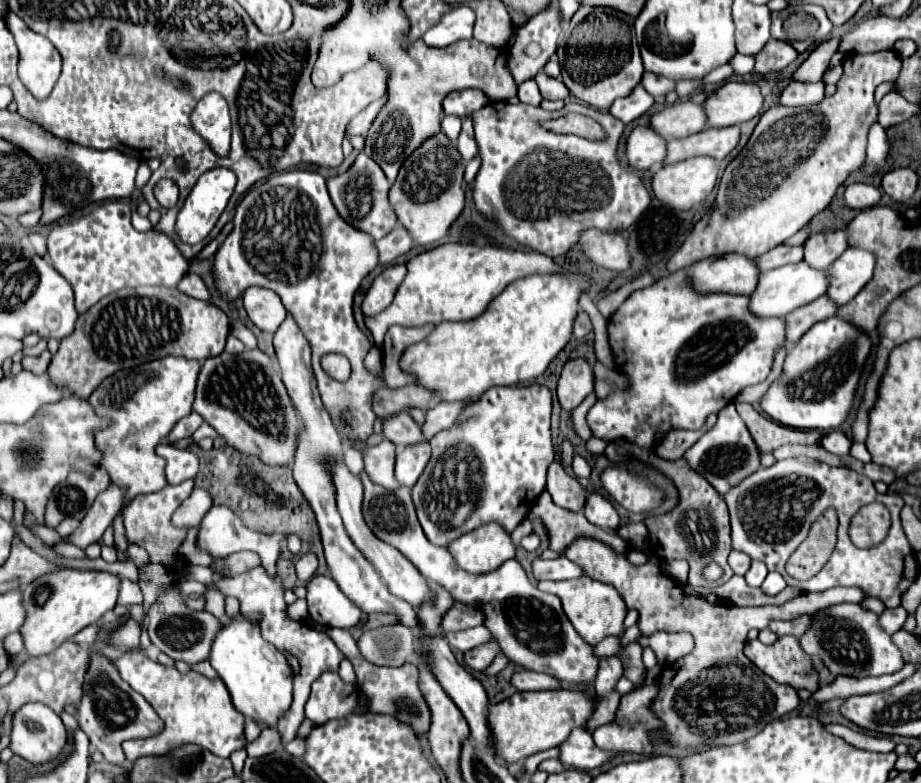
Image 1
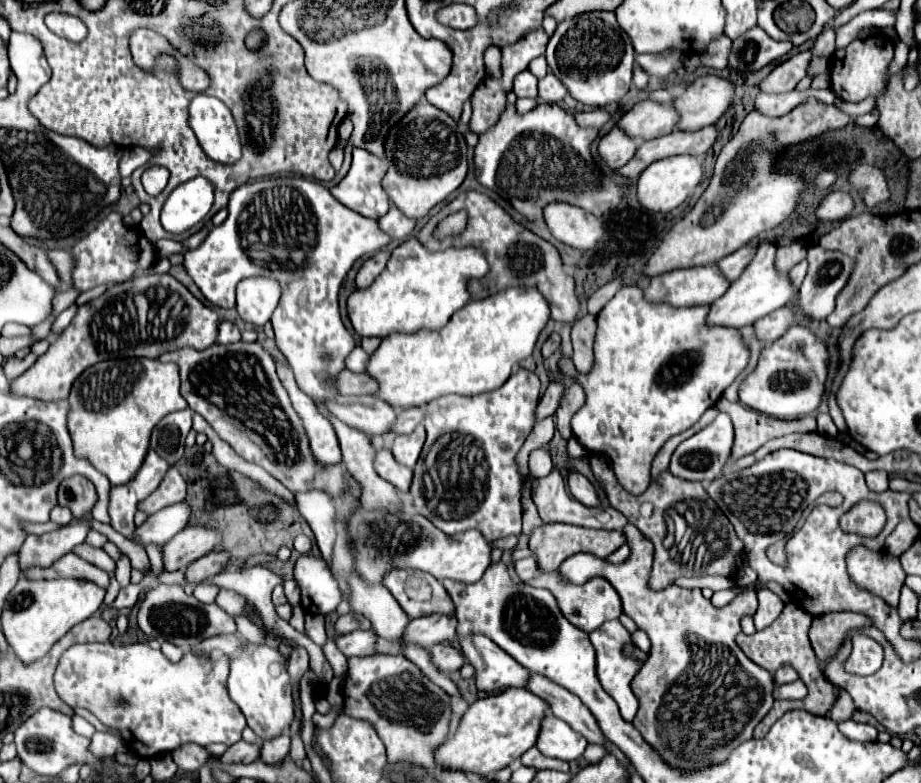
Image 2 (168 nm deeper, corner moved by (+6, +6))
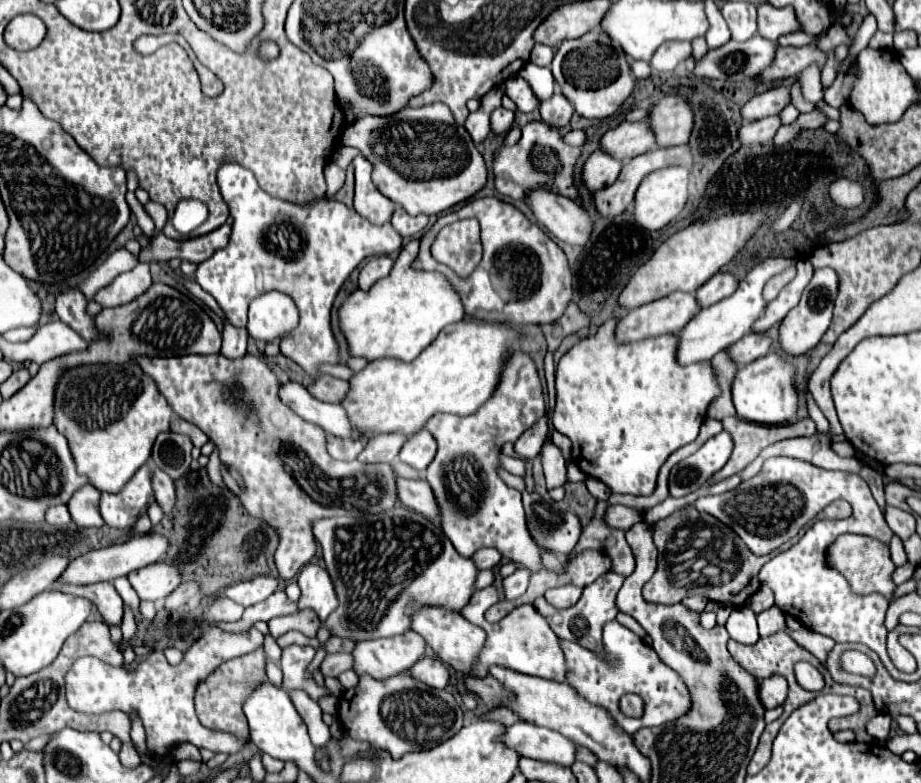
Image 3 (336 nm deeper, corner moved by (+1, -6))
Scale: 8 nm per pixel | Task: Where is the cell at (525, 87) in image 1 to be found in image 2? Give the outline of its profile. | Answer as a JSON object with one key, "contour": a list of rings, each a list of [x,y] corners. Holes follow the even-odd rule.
{"contour":[[[521,71],[513,81],[513,93],[517,97],[537,97],[537,77],[531,71]]]}

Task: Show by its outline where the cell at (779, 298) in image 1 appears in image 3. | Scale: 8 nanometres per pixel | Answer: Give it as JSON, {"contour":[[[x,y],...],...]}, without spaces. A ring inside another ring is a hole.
{"contour":[[[764,259],[764,261],[760,261],[758,265],[754,265],[748,271],[748,277],[738,285],[738,289],[730,297],[724,297],[722,301],[702,309],[700,315],[694,315],[684,325],[684,329],[680,329],[680,333],[676,333],[676,337],[678,337],[676,361],[680,365],[692,365],[692,363],[710,361],[718,351],[730,347],[732,343],[742,339],[746,333],[750,333],[752,323],[764,313],[764,307],[766,307],[766,301],[762,299],[762,287],[772,275],[778,275],[782,269],[784,267],[782,267],[780,259]]]}

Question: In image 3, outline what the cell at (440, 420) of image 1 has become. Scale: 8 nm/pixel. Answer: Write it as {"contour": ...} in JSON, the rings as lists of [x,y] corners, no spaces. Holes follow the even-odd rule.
{"contour":[[[400,433],[374,435],[364,445],[364,451],[358,455],[358,461],[362,461],[362,463],[390,463],[394,457],[398,457],[398,451],[404,445],[404,441],[406,441],[406,437]]]}

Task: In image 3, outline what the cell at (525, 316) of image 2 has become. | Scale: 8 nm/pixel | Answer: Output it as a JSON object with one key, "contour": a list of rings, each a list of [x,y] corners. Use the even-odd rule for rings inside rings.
{"contour":[[[458,321],[444,331],[426,347],[414,361],[402,363],[396,359],[376,359],[370,361],[360,373],[350,377],[350,391],[340,401],[344,407],[352,429],[368,439],[378,433],[402,431],[402,435],[412,435],[424,427],[424,423],[436,413],[454,413],[454,415],[472,415],[496,389],[500,379],[500,369],[506,361],[508,351],[520,339],[518,331],[510,327],[502,327],[498,323],[476,323],[476,321]]]}

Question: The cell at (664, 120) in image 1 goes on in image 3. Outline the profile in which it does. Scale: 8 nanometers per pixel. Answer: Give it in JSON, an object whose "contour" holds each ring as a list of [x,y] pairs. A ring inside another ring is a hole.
{"contour":[[[624,121],[618,127],[608,129],[600,139],[600,149],[612,155],[614,159],[620,159],[622,163],[654,147],[656,147],[656,141],[648,121],[638,121],[638,123]]]}

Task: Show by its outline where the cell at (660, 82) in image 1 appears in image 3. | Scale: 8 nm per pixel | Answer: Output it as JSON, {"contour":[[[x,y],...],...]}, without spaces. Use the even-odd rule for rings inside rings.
{"contour":[[[672,41],[672,43],[662,43],[662,47],[654,53],[650,65],[656,71],[672,71],[676,69],[676,65],[680,61],[684,61],[688,55],[692,53],[690,43],[680,43],[680,41]]]}

